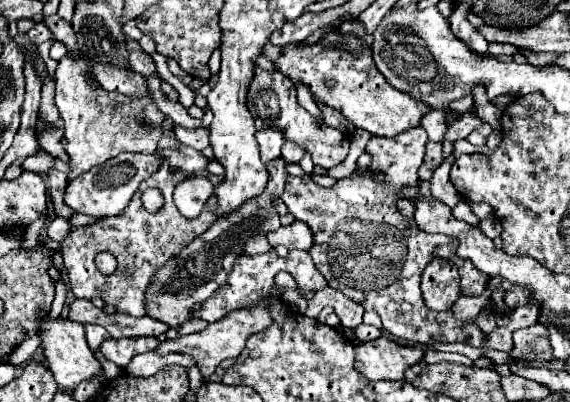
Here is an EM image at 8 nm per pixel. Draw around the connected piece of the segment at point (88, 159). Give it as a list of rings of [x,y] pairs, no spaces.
[[[66,54],[56,68],[56,108],[60,112],[60,118],[64,120],[64,138],[66,138],[66,154],[70,158],[70,174],[68,182],[78,178],[80,174],[88,172],[92,166],[98,166],[120,152],[140,152],[140,154],[152,154],[156,150],[156,144],[162,136],[160,128],[146,128],[140,122],[142,104],[130,102],[126,96],[110,94],[102,88],[90,88],[88,84],[88,72],[90,64],[84,56],[78,60],[72,60],[70,54]]]

